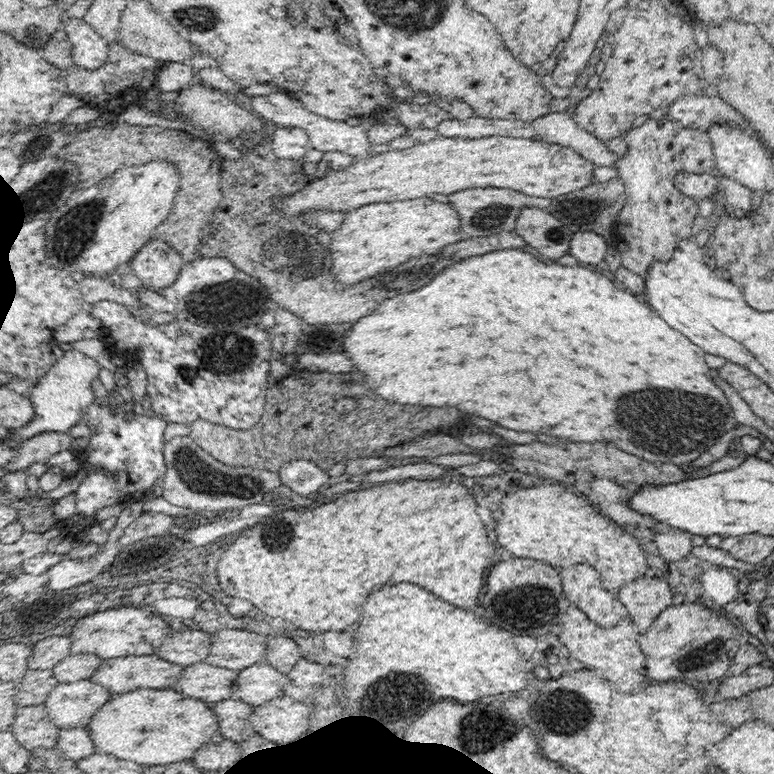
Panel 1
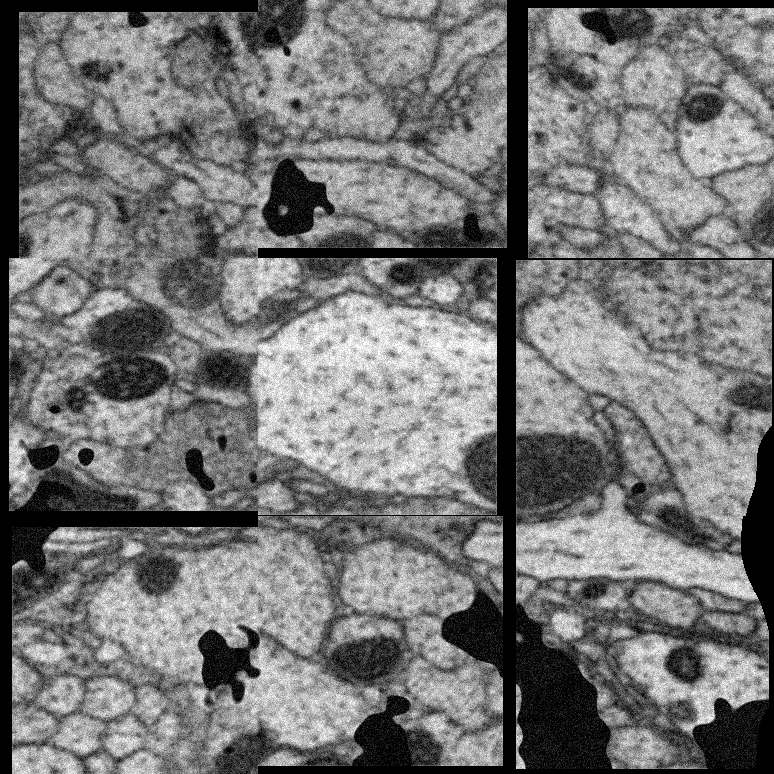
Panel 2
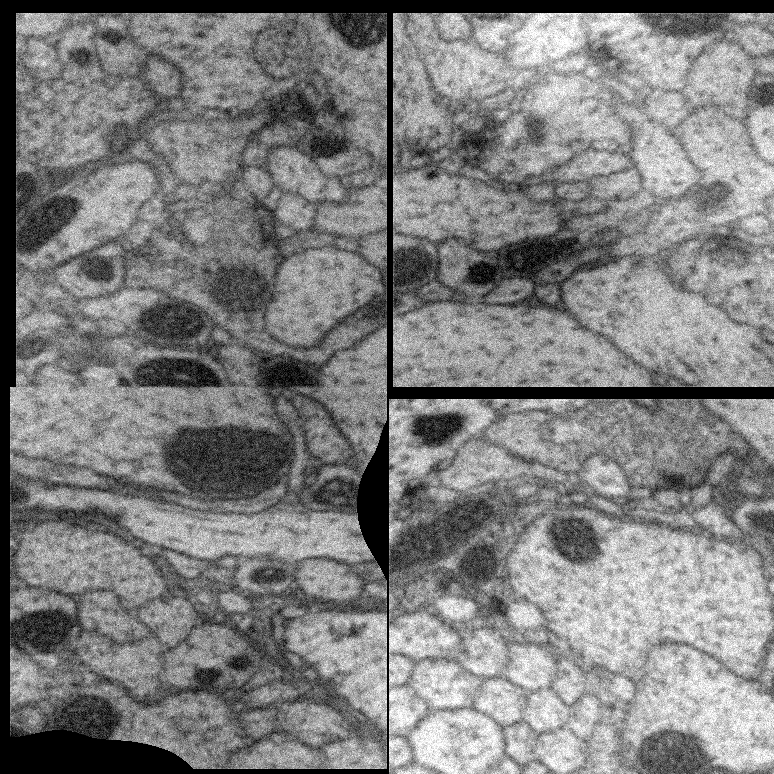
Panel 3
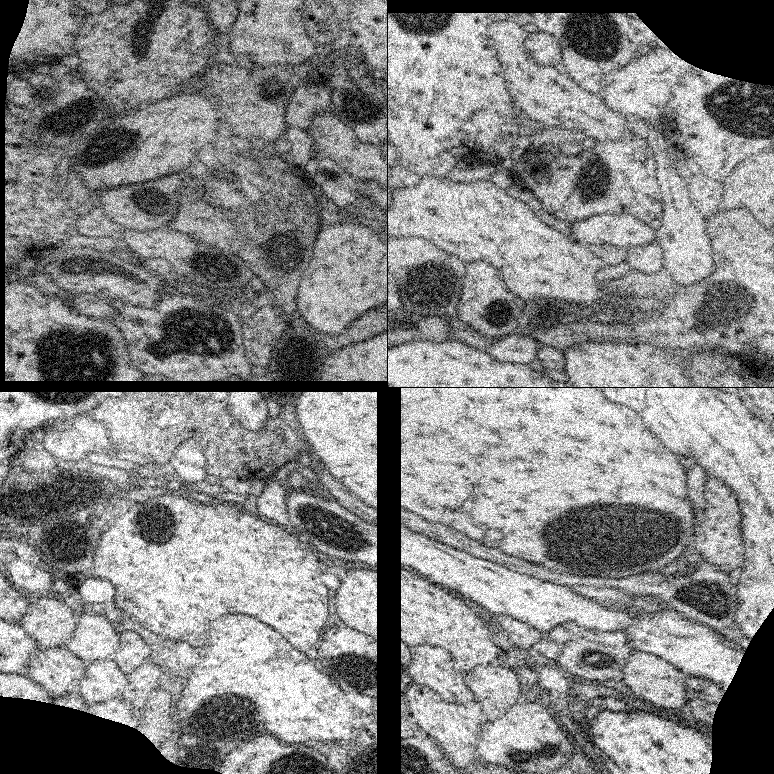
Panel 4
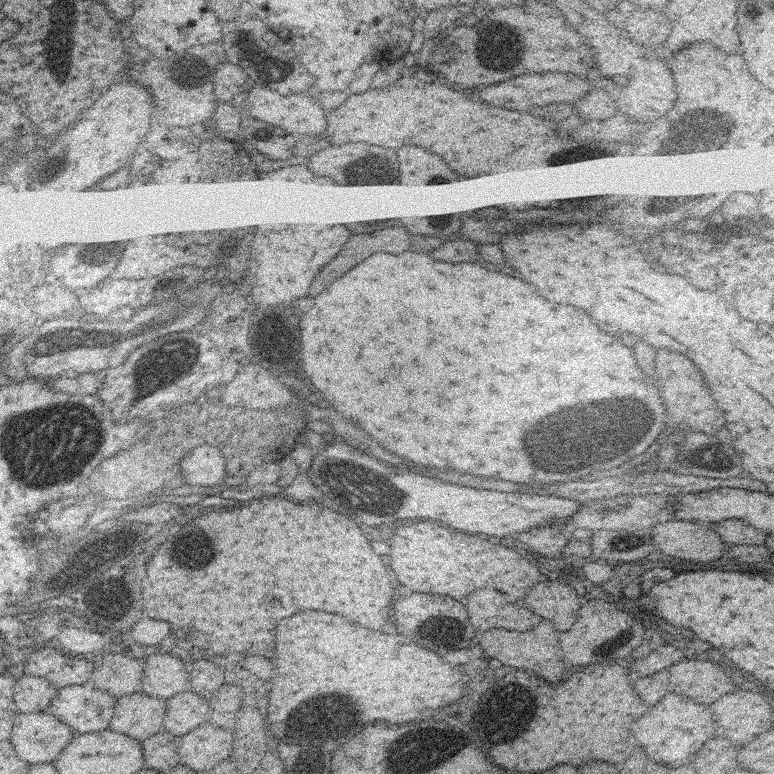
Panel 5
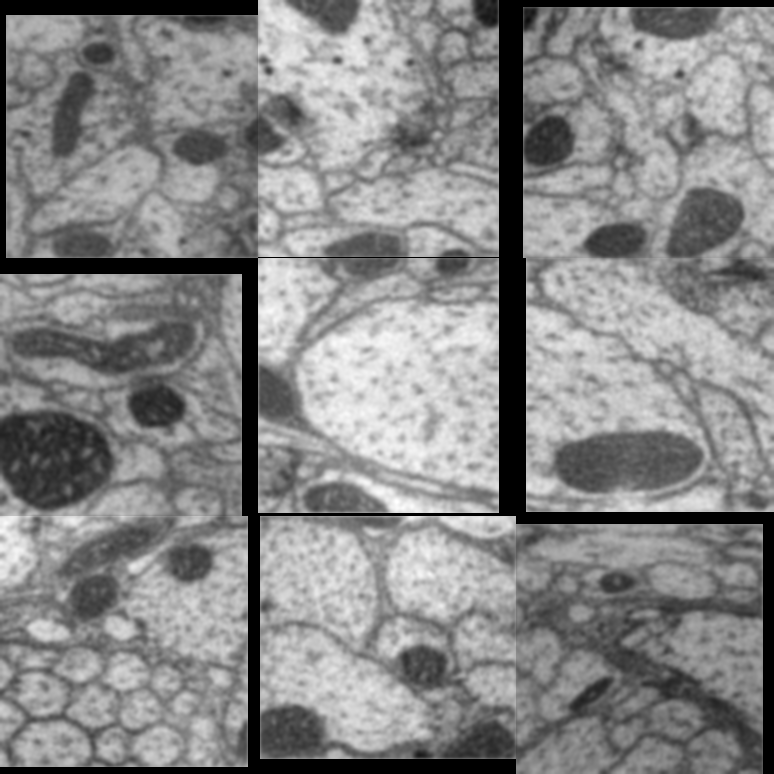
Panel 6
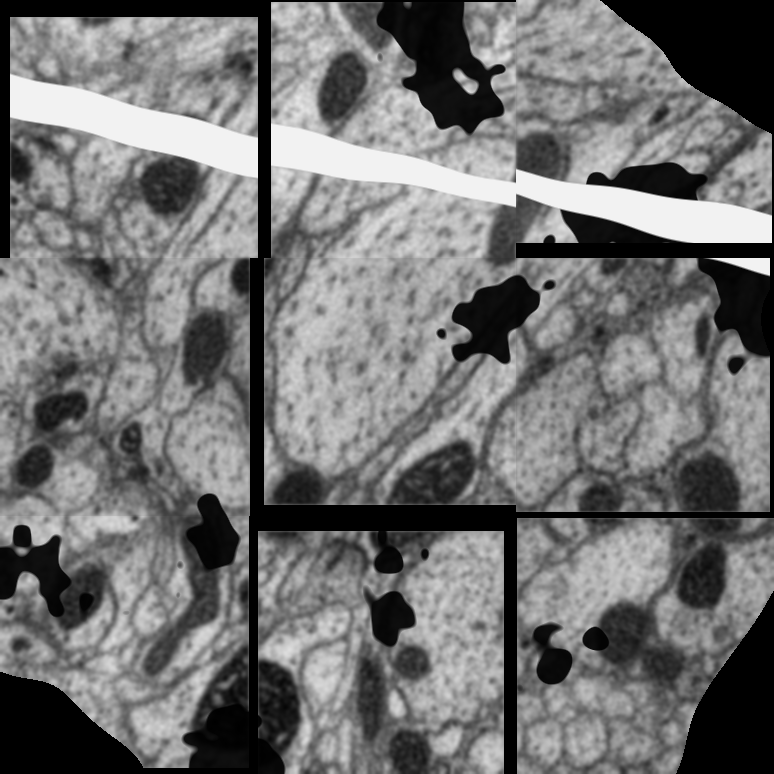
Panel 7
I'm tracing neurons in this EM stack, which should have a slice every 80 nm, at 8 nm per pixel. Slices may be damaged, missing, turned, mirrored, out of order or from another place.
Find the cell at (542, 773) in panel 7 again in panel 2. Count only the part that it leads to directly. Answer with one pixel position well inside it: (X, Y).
(79, 734)

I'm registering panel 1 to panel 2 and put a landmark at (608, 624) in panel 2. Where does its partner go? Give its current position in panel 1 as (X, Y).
(757, 582)

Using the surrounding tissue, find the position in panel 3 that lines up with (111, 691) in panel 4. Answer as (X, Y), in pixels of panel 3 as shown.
(556, 723)

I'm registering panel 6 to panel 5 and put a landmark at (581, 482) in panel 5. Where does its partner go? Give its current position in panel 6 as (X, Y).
(611, 504)

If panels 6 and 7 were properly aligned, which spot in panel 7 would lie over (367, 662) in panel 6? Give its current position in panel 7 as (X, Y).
(579, 549)

